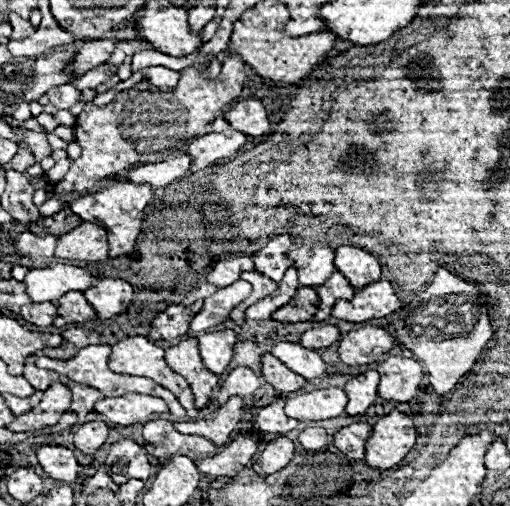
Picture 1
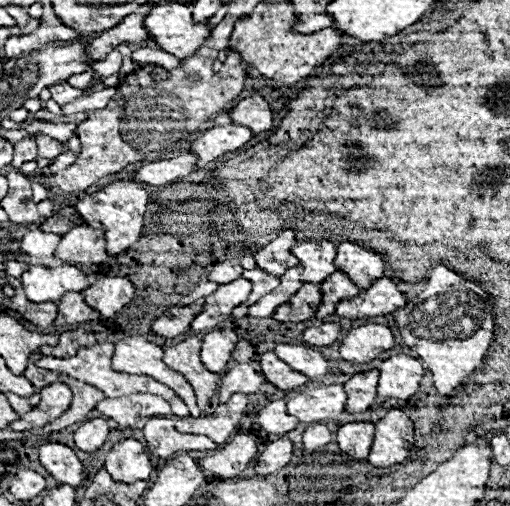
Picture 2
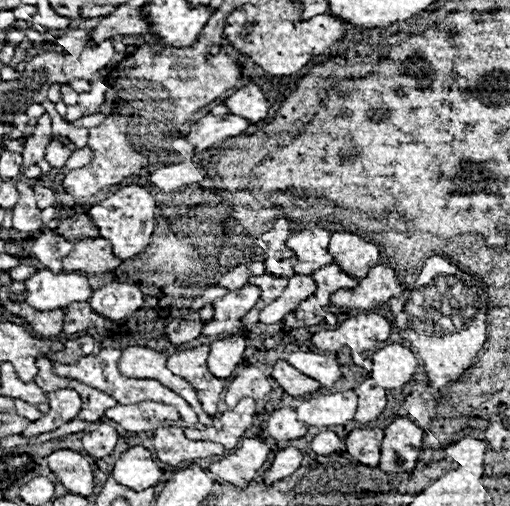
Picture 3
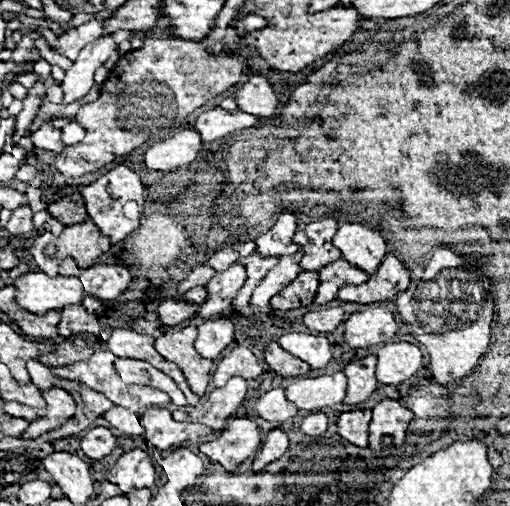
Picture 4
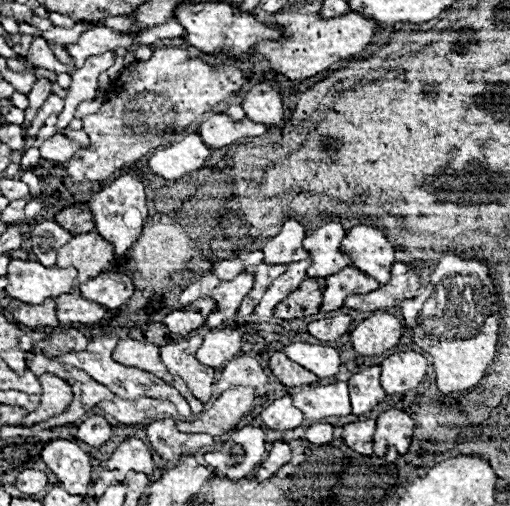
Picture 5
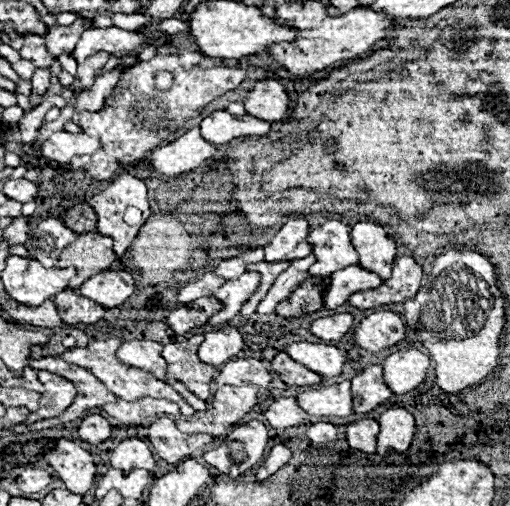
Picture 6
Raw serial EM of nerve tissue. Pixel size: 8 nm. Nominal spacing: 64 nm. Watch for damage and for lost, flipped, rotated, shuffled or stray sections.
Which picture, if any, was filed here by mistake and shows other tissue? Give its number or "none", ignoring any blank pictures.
none

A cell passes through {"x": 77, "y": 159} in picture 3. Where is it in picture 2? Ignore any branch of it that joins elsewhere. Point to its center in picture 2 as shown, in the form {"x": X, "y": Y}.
{"x": 62, "y": 162}

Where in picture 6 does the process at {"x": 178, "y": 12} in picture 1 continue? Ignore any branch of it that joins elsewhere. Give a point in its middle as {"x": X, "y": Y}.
{"x": 225, "y": 30}

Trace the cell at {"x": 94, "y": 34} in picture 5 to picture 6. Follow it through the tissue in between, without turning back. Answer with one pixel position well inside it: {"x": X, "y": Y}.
{"x": 114, "y": 39}

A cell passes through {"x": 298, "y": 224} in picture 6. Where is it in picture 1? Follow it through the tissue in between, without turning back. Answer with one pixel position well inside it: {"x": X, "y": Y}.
{"x": 271, "y": 261}

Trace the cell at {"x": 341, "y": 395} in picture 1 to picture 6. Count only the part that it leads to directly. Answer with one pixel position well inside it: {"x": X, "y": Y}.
{"x": 335, "y": 400}

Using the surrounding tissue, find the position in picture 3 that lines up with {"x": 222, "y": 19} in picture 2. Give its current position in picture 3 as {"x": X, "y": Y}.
{"x": 214, "y": 12}

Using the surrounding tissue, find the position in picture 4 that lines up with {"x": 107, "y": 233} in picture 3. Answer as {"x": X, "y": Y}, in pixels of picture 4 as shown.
{"x": 95, "y": 216}

